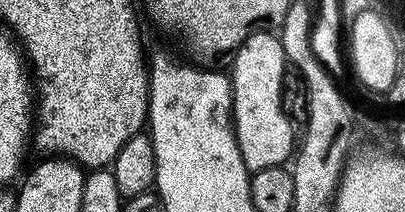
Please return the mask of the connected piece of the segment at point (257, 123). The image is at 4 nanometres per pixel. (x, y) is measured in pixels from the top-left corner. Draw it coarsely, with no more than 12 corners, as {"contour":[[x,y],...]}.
{"contour":[[252,32],[232,60],[233,131],[250,173],[294,155],[281,37]]}

